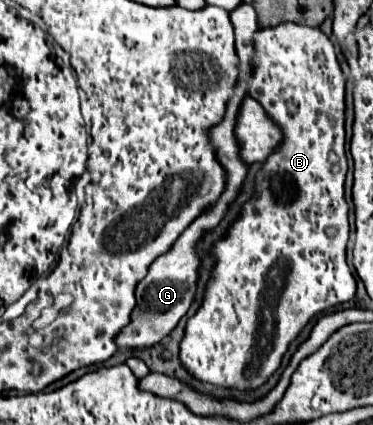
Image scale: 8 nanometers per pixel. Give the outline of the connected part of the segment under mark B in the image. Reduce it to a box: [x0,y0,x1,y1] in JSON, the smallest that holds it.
[180,22,356,388]

